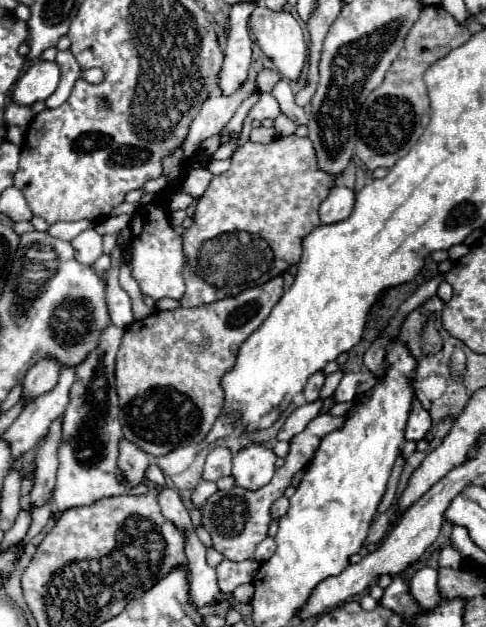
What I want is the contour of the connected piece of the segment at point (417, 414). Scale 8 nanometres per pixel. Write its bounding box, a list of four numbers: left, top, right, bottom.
[405,399,431,441]

